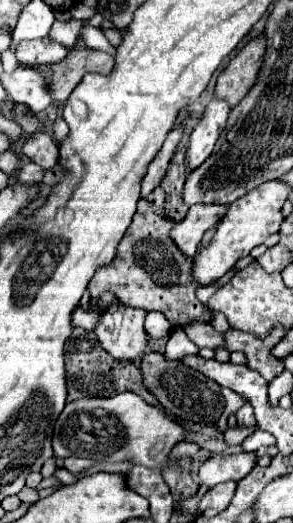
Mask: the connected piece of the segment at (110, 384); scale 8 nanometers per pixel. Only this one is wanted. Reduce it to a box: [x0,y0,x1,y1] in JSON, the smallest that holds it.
[65,328,141,402]

